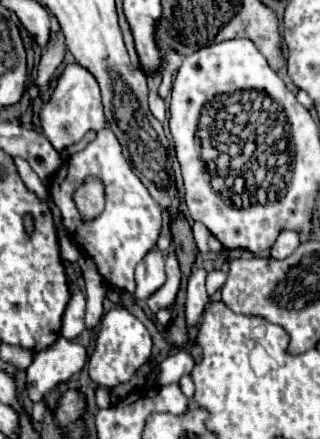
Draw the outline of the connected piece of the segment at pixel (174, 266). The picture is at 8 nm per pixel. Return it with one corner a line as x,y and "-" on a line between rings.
167,255
167,265
165,265
165,271
167,271
167,281
165,285
153,293
147,301
149,309
153,313
157,313
159,309
171,309
171,305
175,303
175,297
177,297
177,291
179,291
179,281
181,281
181,271
179,271
179,263
177,263
177,257
175,255

